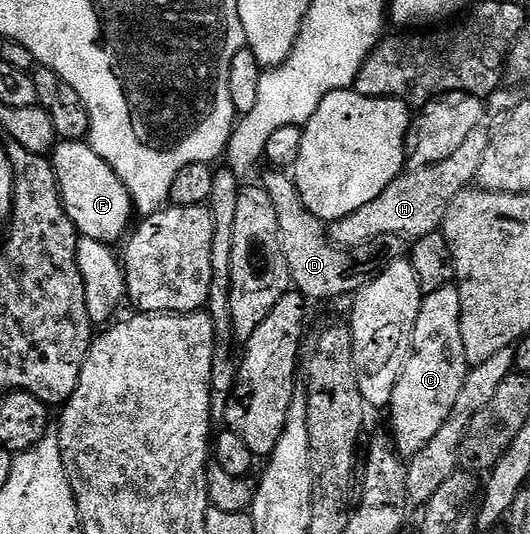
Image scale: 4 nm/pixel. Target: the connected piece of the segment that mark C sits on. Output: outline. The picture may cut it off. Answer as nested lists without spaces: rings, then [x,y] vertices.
[[[454,285],[436,289],[436,293],[425,296],[420,305],[412,332],[414,352],[398,371],[388,408],[389,430],[398,454],[403,457],[420,453],[420,449],[440,433],[440,425],[448,421],[448,413],[452,413],[452,405],[456,405],[456,397],[460,397],[460,389],[464,389],[468,357],[464,353],[464,337],[460,337],[461,316],[460,293]]]

